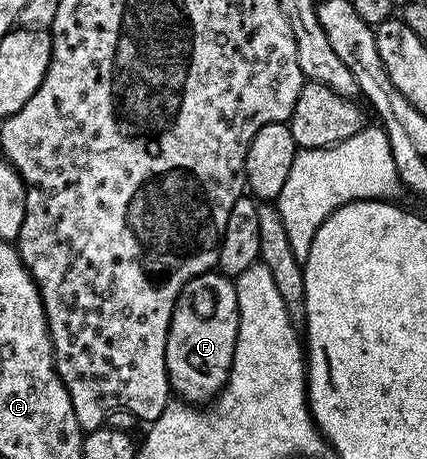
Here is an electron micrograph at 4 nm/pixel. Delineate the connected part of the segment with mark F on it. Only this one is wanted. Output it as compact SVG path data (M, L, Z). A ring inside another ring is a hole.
M209 272L194 276L176 297L166 340L166 368L168 384L181 399L189 404L208 404L228 383L232 357L236 351L236 337L240 327L240 305L236 299L236 283L227 274Z

